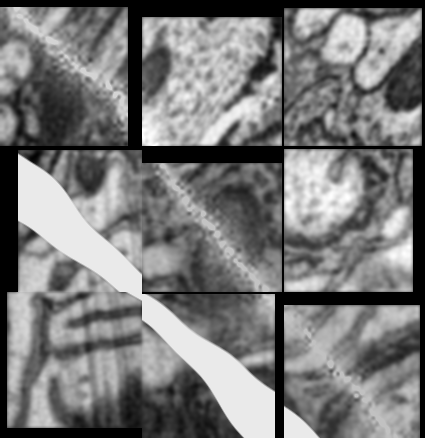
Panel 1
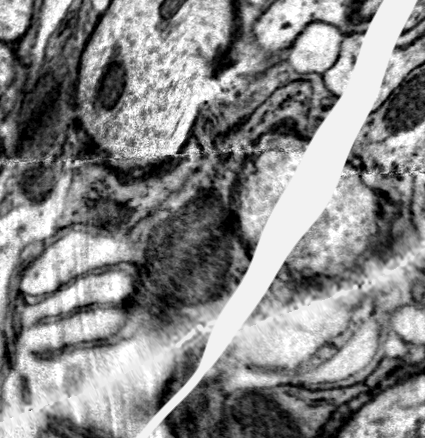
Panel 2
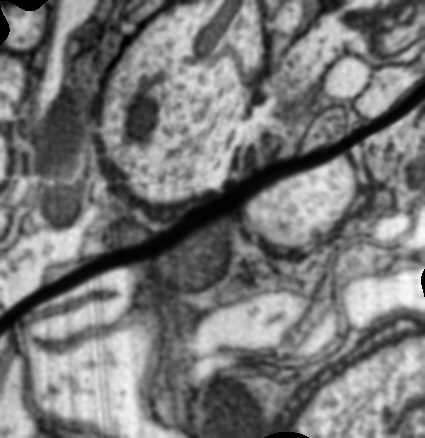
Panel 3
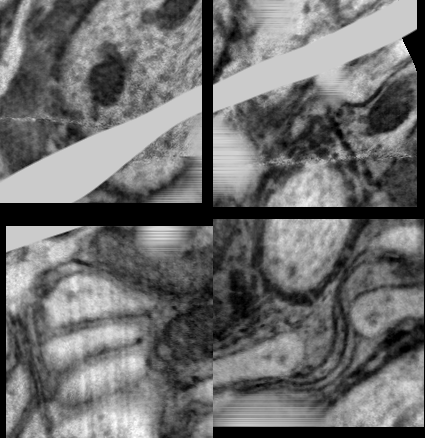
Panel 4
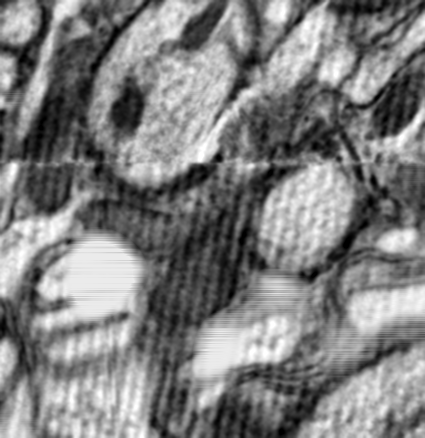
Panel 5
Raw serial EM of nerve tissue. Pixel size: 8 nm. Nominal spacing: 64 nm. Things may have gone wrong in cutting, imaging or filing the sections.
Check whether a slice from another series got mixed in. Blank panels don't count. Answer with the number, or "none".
none

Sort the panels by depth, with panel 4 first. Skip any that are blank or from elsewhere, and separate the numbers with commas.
4, 5, 3, 2, 1

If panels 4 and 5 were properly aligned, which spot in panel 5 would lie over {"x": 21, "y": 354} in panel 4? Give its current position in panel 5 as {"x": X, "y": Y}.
{"x": 7, "y": 328}

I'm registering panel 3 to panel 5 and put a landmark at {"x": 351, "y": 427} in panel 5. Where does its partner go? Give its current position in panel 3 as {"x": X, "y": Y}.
{"x": 346, "y": 418}

